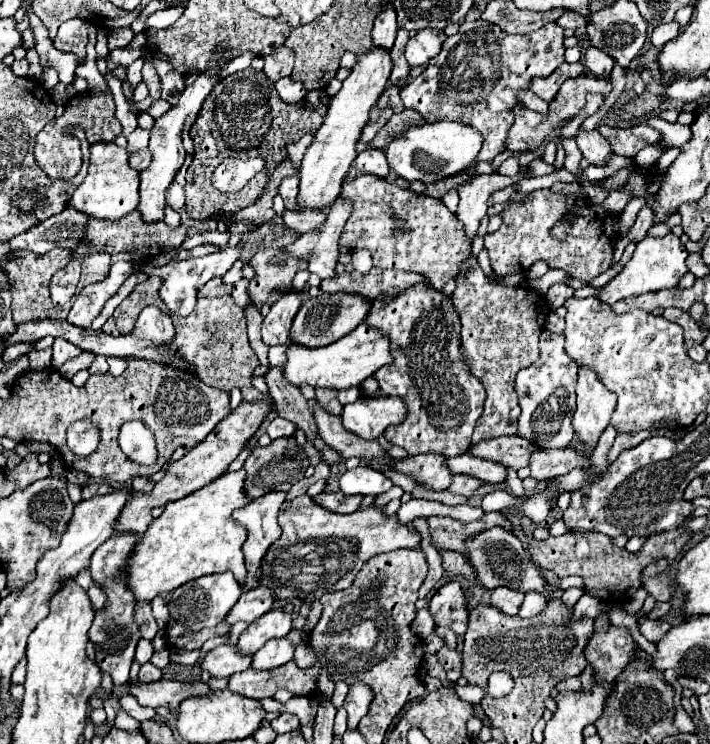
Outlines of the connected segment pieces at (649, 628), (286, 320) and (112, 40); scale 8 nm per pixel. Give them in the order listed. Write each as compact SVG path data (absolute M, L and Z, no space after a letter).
M640 616L638 618L638 628L640 628L640 632L646 640L660 640L670 630L670 624L664 622L664 620L654 620L654 618L648 618L648 616Z
M290 288L290 292L286 292L286 296L282 296L282 300L276 300L270 306L270 312L262 322L264 344L274 346L274 344L286 344L288 342L292 320L298 314L298 308L306 300L308 300L306 292L296 292L294 288Z
M116 28L116 30L110 30L110 34L108 34L108 50L124 48L126 44L130 44L132 38L134 38L134 32L132 32L130 28Z

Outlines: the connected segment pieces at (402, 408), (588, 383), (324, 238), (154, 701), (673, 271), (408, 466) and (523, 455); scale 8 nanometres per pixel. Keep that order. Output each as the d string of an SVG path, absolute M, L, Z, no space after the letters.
M376 396L376 398L360 398L358 402L344 406L342 422L352 434L364 440L374 440L382 436L388 426L402 424L406 416L408 408L400 398Z
M580 368L576 384L576 412L572 418L578 438L594 448L604 428L610 424L612 412L616 408L616 396L610 392L590 368Z
M338 198L328 210L326 222L322 228L314 228L306 234L302 234L294 244L286 246L284 250L304 258L308 262L308 270L316 274L320 280L336 276L336 264L338 264L338 236L350 218L352 204L350 200Z
M136 680L134 684L126 682L126 692L132 694L142 706L158 708L166 706L170 710L176 710L182 700L190 696L202 696L208 694L210 688L204 682L178 682L178 680L158 680L150 684L142 684Z
M668 234L664 238L652 238L652 236L646 236L634 250L632 258L628 260L628 264L624 266L624 270L610 282L606 284L598 294L596 298L604 304L614 304L622 298L628 298L628 296L638 296L638 294L646 294L646 292L658 292L658 290L664 290L664 288L676 288L680 278L688 272L688 266L686 266L686 248L682 244L682 240L674 234Z
M436 452L408 456L404 460L398 460L394 466L398 472L414 476L418 482L426 484L432 490L446 490L452 480L452 472L446 468L446 456Z
M498 436L492 440L484 440L476 446L470 446L470 454L478 458L486 458L492 462L500 462L508 468L520 470L530 466L532 452L538 452L540 448L536 444L530 444L530 440L522 436Z

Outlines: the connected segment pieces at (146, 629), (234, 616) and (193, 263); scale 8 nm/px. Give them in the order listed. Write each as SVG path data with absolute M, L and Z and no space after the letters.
M142 600L136 604L136 622L140 626L140 632L142 632L142 638L146 640L152 640L156 634L158 634L158 624L152 616L152 610L150 610L150 602Z
M254 588L250 592L244 592L238 600L238 604L230 610L230 614L226 616L228 624L236 624L238 620L244 622L254 622L256 618L260 618L262 614L266 614L268 610L272 610L276 602L274 592L270 592L270 588Z
M226 246L222 248L220 252L216 254L208 254L204 258L190 258L190 260L180 260L180 262L172 262L172 264L166 264L166 266L155 267L151 262L141 266L141 270L149 276L160 276L162 278L162 286L160 286L160 298L162 302L168 306L168 310L172 314L178 314L178 316L188 316L194 306L196 306L196 294L198 290L212 278L216 276L224 276L232 266L234 262L240 258L240 246Z

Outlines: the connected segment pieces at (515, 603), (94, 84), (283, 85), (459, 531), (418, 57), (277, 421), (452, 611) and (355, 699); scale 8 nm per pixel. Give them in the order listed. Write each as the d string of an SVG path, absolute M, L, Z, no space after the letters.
M496 588L492 592L492 606L502 610L508 616L516 616L518 608L522 606L524 594L522 592L512 592L510 588Z
M90 29L88 44L86 45L86 62L84 62L82 66L78 66L76 74L82 76L82 78L86 78L88 88L92 88L92 90L96 90L96 92L108 92L108 86L106 86L106 82L104 82L104 78L102 78L98 66L96 66L96 42L96 33L94 29Z
M282 78L282 80L278 80L278 82L276 82L276 90L278 90L280 98L282 98L286 104L302 102L302 100L306 98L306 94L308 94L308 90L306 90L300 82L296 82L296 80L292 80L292 78Z
M490 512L490 514L484 514L482 520L476 520L476 522L470 522L470 524L462 524L458 520L452 520L452 518L440 518L440 516L432 516L428 518L428 524L430 524L430 532L432 532L432 540L434 540L434 546L438 550L454 550L454 552L462 552L468 560L468 552L466 552L466 540L478 532L484 532L488 528L494 528L494 526L502 526L506 528L508 532L514 532L512 528L512 522L504 516L504 514L498 514L498 512Z
M422 30L406 44L406 60L410 66L424 66L428 64L442 48L446 34L442 30Z
M274 418L272 420L272 424L268 426L268 436L272 438L272 440L276 440L276 438L284 438L284 436L292 436L296 432L296 426L290 422L290 420L286 420L286 418Z
M448 582L444 584L430 600L428 610L434 618L436 626L448 626L458 636L466 632L468 624L468 602L462 592L460 582Z
M352 684L350 692L344 700L344 708L348 710L348 728L356 728L362 716L366 716L368 706L372 702L372 692L366 684Z

